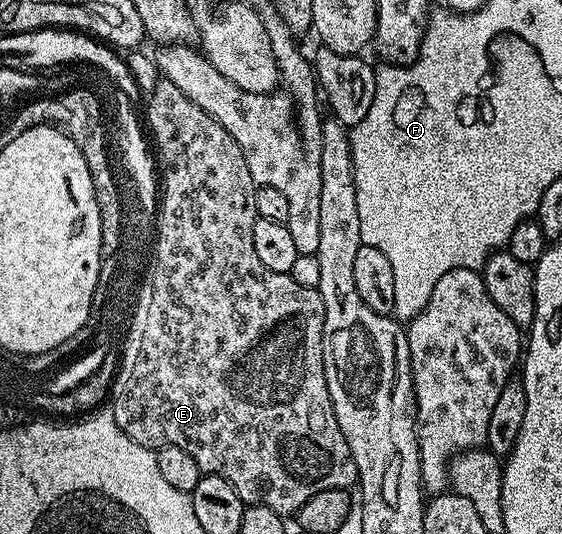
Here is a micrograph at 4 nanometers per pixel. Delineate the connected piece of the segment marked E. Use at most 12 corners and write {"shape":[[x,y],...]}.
{"shape":[[173,82],[159,268],[109,411],[287,518],[358,481],[318,288]]}

